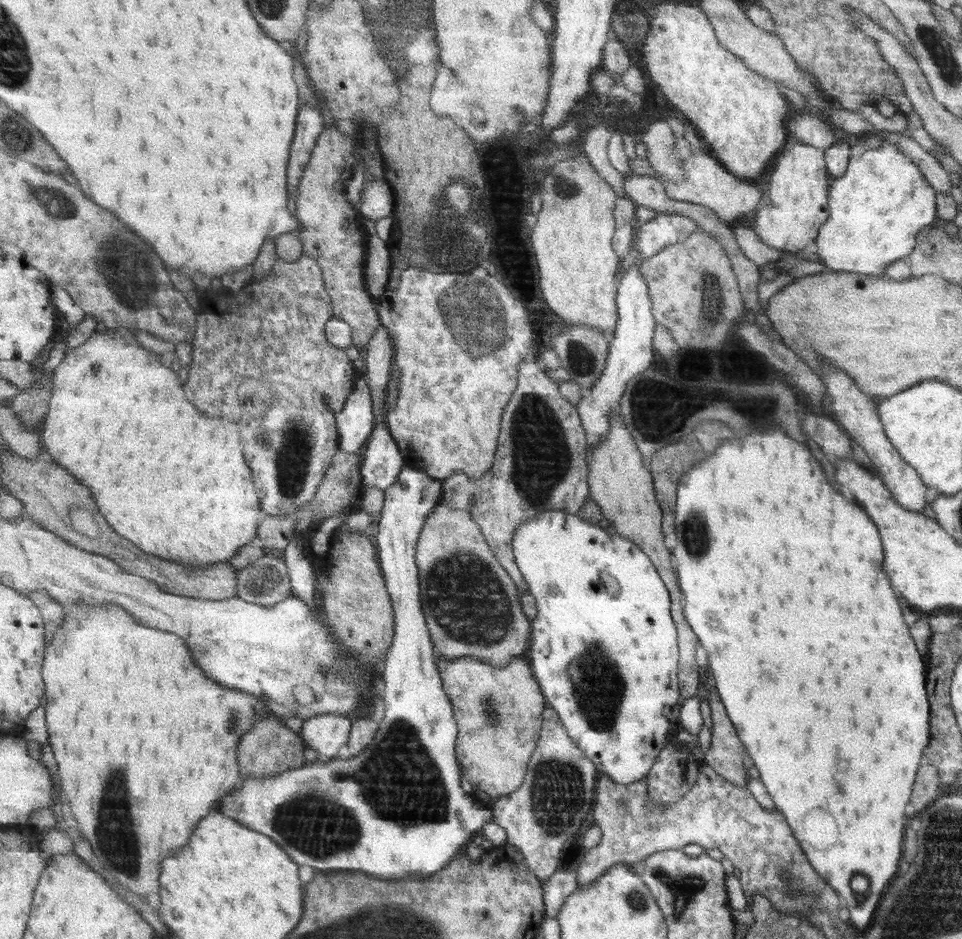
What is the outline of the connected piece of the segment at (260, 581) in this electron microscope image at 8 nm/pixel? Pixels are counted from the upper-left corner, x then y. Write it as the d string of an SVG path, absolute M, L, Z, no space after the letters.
M263 556L237 571L237 597L261 606L275 606L293 595L284 560Z

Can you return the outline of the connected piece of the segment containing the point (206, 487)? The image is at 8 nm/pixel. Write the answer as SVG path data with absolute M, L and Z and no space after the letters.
M98 328L83 344L66 351L65 360L55 370L53 398L50 400L48 416L40 432L41 442L51 458L65 465L81 483L91 488L103 517L110 526L123 537L131 539L131 542L140 546L144 552L164 560L183 561L193 567L211 563L229 564L242 546L257 537L261 521L267 515L255 487L253 470L247 465L246 447L243 446L239 422L223 417L205 416L195 408L194 403L186 397L184 385L179 380L177 371L161 364L159 353L145 350L131 329Z

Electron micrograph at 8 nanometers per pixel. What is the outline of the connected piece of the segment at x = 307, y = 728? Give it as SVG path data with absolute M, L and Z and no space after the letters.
M319 715L304 721L299 733L309 752L315 748L315 752L319 750L321 754L333 758L339 754L341 746L350 741L353 721L347 715Z

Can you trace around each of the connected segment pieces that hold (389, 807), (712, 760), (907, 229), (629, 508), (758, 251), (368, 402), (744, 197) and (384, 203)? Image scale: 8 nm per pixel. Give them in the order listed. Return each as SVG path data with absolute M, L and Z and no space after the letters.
M405 464L403 472L399 475L399 480L386 490L386 498L384 508L380 515L380 523L378 524L379 533L375 541L378 558L382 566L383 576L386 578L387 588L390 591L394 607L394 618L396 619L395 636L393 645L389 649L384 665L384 672L381 674L385 682L383 693L384 706L387 714L384 713L384 718L378 728L378 733L369 746L365 748L359 756L351 758L351 760L331 760L327 764L323 762L307 762L303 767L298 769L288 770L271 777L248 777L244 779L243 785L240 785L229 795L225 795L221 799L221 804L218 810L221 814L234 818L237 822L250 827L251 830L259 831L261 834L266 834L269 838L273 838L283 850L287 851L295 862L313 866L319 871L339 871L339 870L359 870L377 878L387 878L387 880L403 880L403 878L415 878L417 876L429 876L435 874L439 870L443 870L451 860L454 860L457 854L464 852L464 847L467 842L471 841L475 836L475 832L481 831L489 821L494 820L493 809L481 801L475 799L471 793L465 792L461 786L461 766L457 754L457 736L459 736L459 724L455 720L455 712L453 703L447 691L443 689L443 679L438 667L438 662L435 662L435 650L433 650L433 640L431 638L430 628L427 627L426 616L423 614L423 604L421 602L421 586L419 578L419 566L416 562L416 549L419 542L419 535L422 533L425 522L433 509L437 508L442 502L444 492L442 490L443 481L431 478L429 474L425 474L423 470L415 470L415 467Z
M705 673L704 696L711 713L711 738L705 750L704 764L733 785L746 787L748 775L741 759L743 754L746 754L745 747L727 718L725 709L713 688L713 679L709 673Z
M881 141L876 150L867 149L847 161L845 172L829 181L827 189L828 214L819 226L811 250L817 253L823 265L831 271L865 275L884 274L885 265L910 256L915 244L915 234L934 222L935 191L917 165L900 152L894 144Z
M613 411L609 417L609 433L603 441L599 441L589 450L589 480L590 497L597 502L602 514L608 523L627 539L633 539L640 548L650 556L651 561L659 571L661 578L666 582L672 598L672 616L678 628L680 659L679 680L681 682L682 700L699 694L699 664L697 664L697 636L692 627L687 624L681 600L686 594L681 592L678 573L671 566L671 554L665 546L665 534L661 530L663 510L655 498L654 475L645 466L643 453L639 449L633 433L627 429L621 411Z
M740 225L732 230L734 238L741 250L741 254L745 258L753 261L759 268L766 263L773 262L773 260L779 260L779 258L785 258L789 256L789 252L775 249L759 240L759 237L751 229L751 227L745 228Z
M365 376L360 377L337 418L339 448L349 453L362 453L374 431L374 410L370 386Z
M692 154L690 158L683 161L683 168L685 168L685 181L683 183L675 183L675 181L661 177L653 169L649 159L638 157L630 162L630 165L632 173L647 175L659 180L671 198L705 206L713 211L718 219L728 224L729 220L740 219L745 214L751 214L754 212L755 206L759 204L760 190L757 188L757 184L753 184L752 180L743 180L732 175L722 163L712 156L706 156L706 154Z
M385 178L368 182L363 202L369 218L376 220L391 216L395 210L395 194L389 181Z

